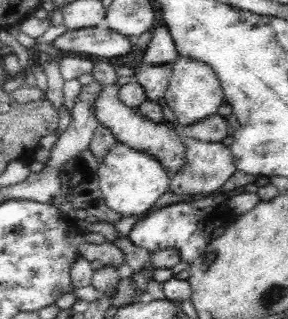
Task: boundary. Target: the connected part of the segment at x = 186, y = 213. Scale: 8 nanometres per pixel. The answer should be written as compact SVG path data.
M217 192L195 201L169 204L152 214L146 214L143 219L137 221L127 237L134 246L145 248L152 254L155 251L176 248L180 251L182 261L186 261L190 266L199 256L202 256L210 241L214 239L211 230L229 224L228 222L232 220L228 206L229 198L228 192Z

